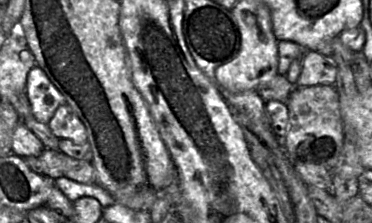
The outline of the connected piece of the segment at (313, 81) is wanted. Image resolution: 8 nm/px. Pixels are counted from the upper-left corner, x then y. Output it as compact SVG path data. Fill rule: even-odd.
M306 51L301 73L294 84L298 87L334 85L338 66L335 61L318 51Z

